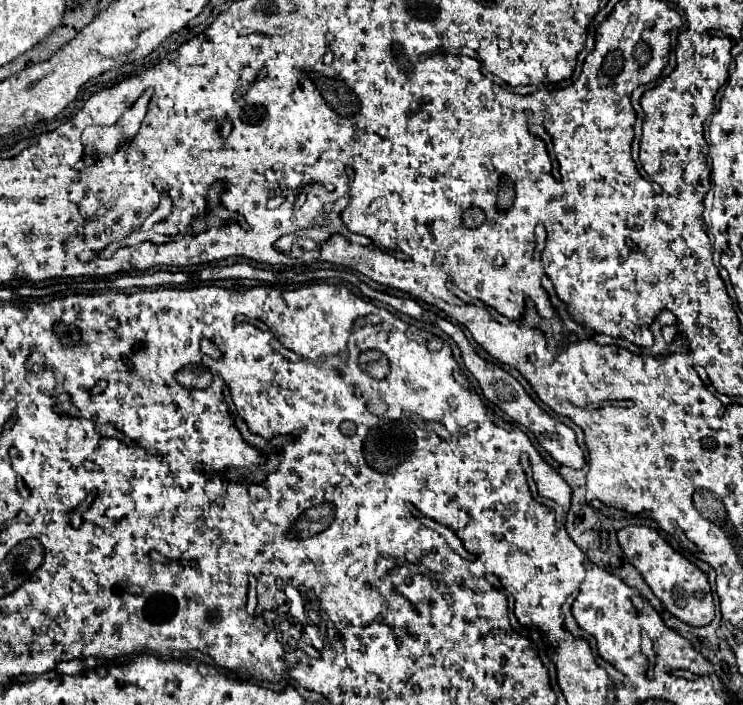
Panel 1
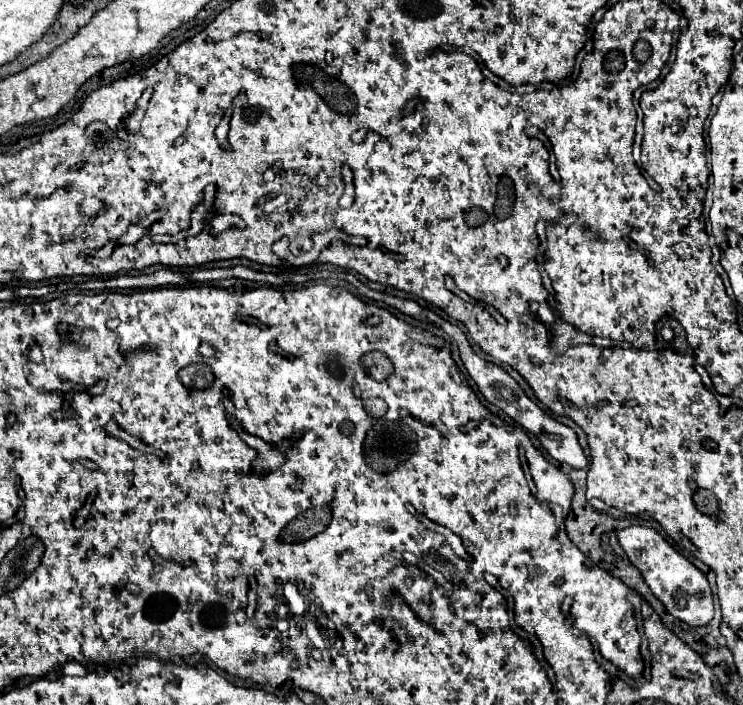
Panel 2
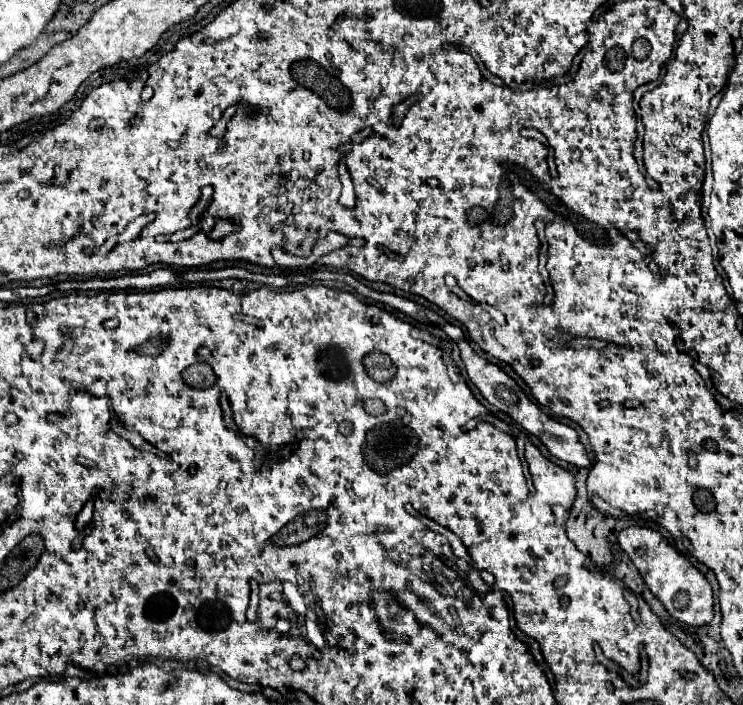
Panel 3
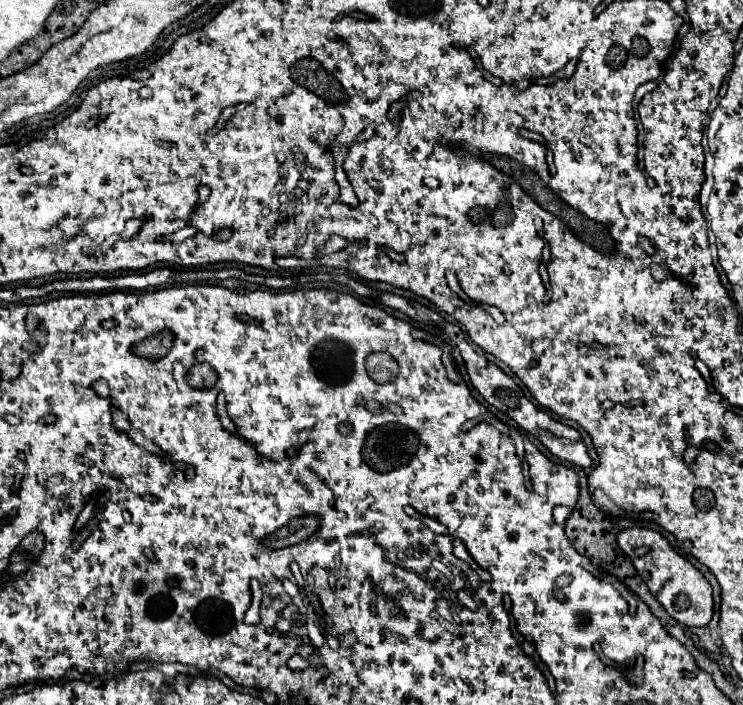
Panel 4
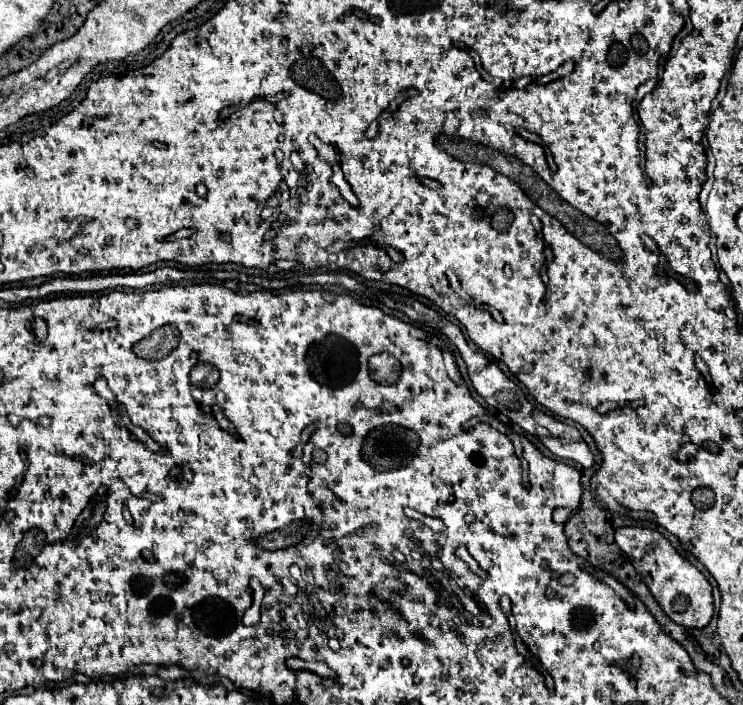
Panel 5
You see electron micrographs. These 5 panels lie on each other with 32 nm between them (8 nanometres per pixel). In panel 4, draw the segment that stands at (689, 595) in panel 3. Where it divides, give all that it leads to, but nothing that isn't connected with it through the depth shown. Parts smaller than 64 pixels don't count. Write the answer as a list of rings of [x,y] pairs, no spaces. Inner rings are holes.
[[[635,526],[628,530],[620,530],[616,538],[618,546],[624,552],[628,552],[636,570],[646,578],[646,584],[656,596],[656,600],[674,620],[682,622],[684,626],[706,626],[712,620],[714,600],[710,582],[702,576],[702,572],[696,566],[692,566],[680,556],[660,532]],[[634,550],[640,550],[640,556],[636,556]]]

